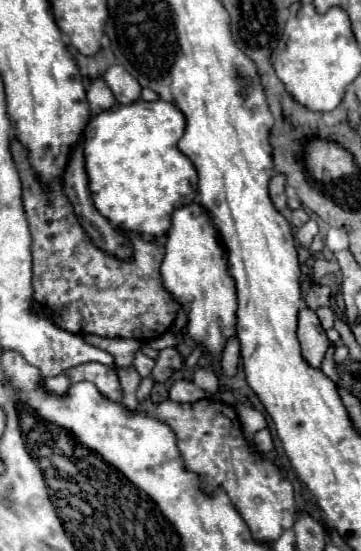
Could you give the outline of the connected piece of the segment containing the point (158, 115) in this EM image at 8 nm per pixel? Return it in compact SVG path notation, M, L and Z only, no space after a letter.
M140 99L132 105L114 105L88 123L88 127L84 129L84 167L88 173L88 187L96 209L114 227L122 231L134 231L148 239L160 237L166 235L170 229L172 211L196 201L196 169L192 161L178 151L178 141L184 135L184 127L184 115L176 109L174 103L166 103L162 99L154 103Z

